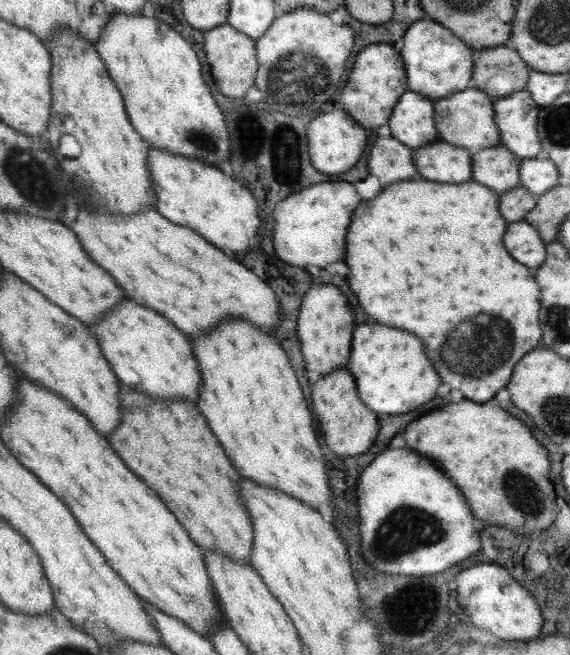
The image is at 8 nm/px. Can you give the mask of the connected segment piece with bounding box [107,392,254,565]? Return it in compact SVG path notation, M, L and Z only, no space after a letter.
M129 392L121 396L121 422L107 440L125 466L161 498L199 548L250 565L254 533L251 520L235 494L235 476L239 482L239 474L193 404L151 400Z

